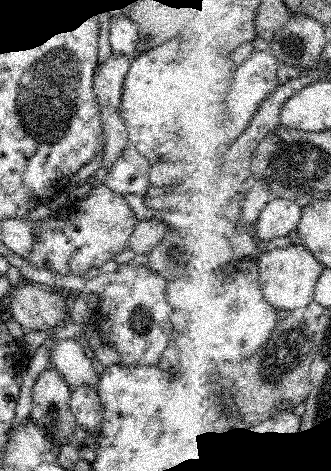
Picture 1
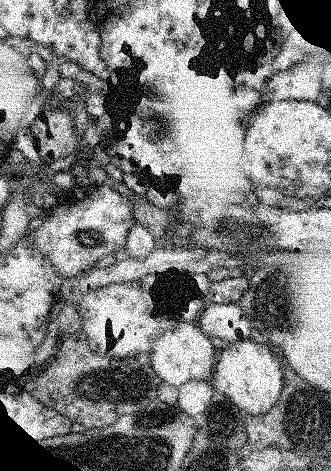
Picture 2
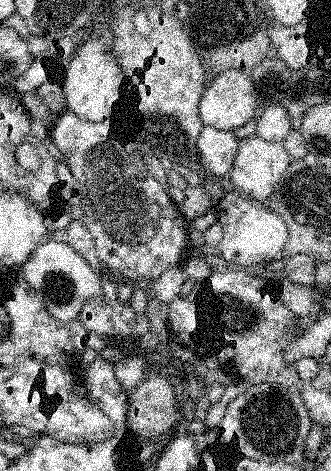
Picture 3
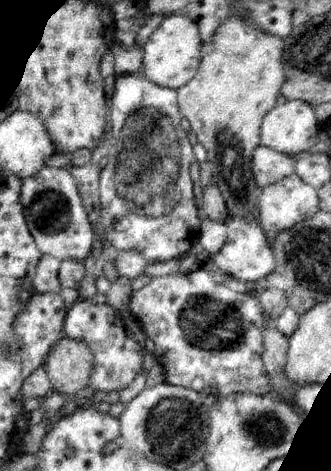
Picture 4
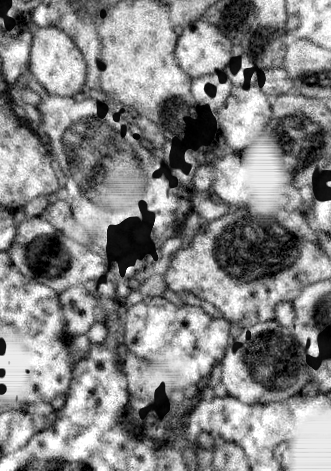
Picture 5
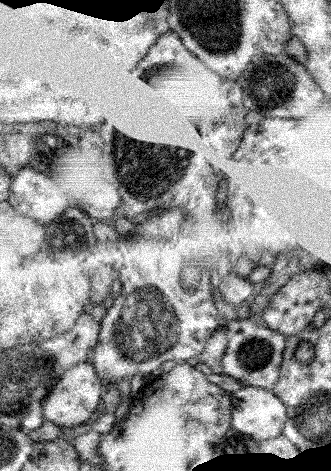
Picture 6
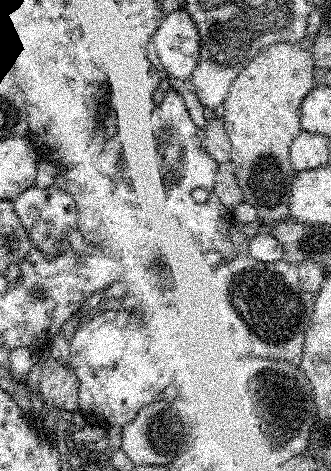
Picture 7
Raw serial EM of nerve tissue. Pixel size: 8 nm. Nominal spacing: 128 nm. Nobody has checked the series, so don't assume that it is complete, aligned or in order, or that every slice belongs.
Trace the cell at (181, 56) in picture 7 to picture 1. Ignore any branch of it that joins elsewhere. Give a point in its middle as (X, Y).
(319, 108)

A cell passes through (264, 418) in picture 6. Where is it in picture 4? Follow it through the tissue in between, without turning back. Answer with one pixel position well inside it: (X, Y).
(23, 146)

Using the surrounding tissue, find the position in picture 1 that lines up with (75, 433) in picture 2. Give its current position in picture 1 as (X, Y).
(302, 409)

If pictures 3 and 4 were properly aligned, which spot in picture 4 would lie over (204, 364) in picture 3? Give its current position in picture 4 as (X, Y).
(150, 350)

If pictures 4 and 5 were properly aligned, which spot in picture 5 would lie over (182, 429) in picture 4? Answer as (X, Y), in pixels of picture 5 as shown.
(288, 355)

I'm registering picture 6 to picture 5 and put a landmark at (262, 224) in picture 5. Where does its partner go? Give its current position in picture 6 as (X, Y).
(123, 165)

